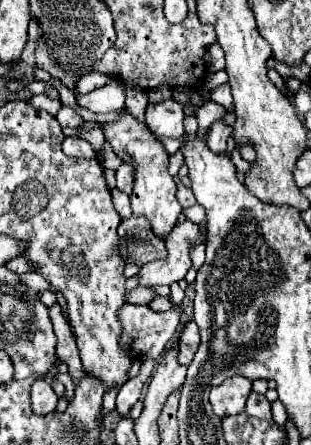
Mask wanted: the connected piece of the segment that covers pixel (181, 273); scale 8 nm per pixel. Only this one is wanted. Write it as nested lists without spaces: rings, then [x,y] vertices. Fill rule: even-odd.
[[[185,220],[175,226],[171,238],[165,240],[169,256],[165,260],[149,262],[139,270],[139,286],[159,286],[159,284],[173,284],[185,278],[187,270],[191,268],[189,248],[193,242],[205,242],[199,234],[199,226]]]

